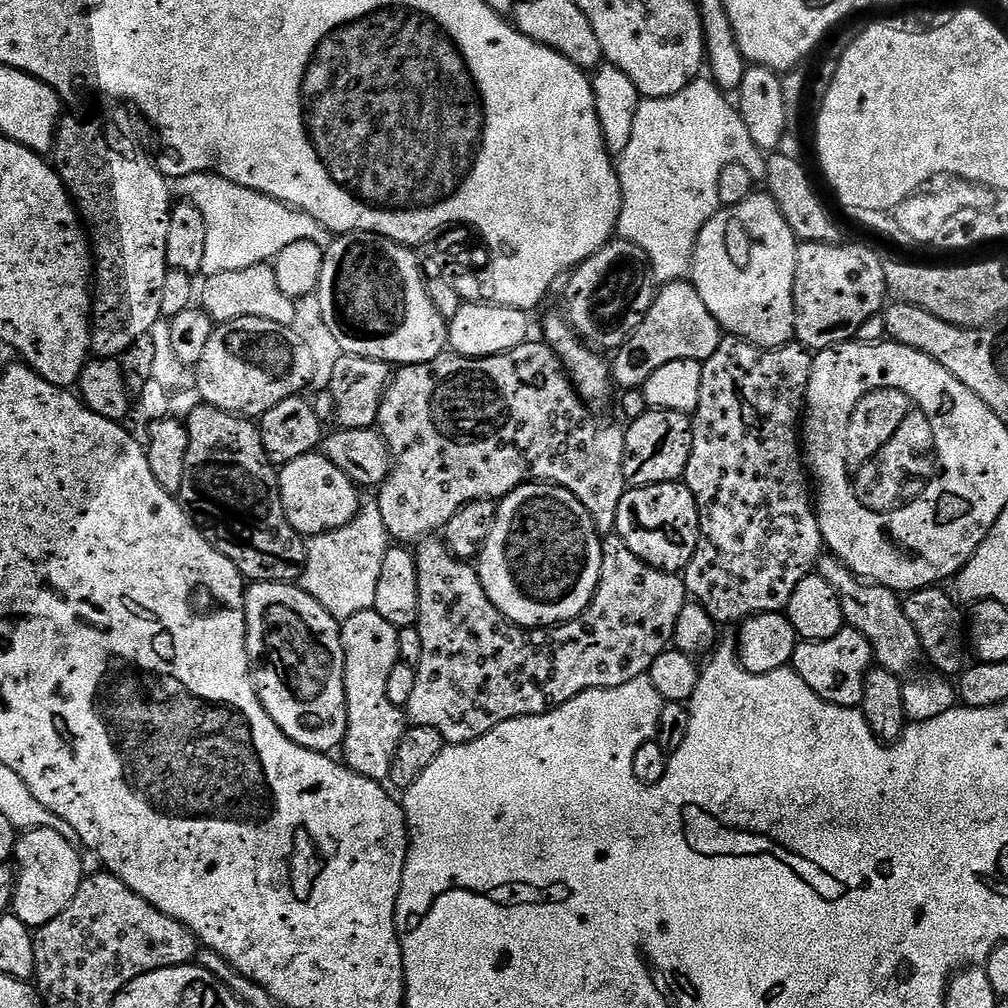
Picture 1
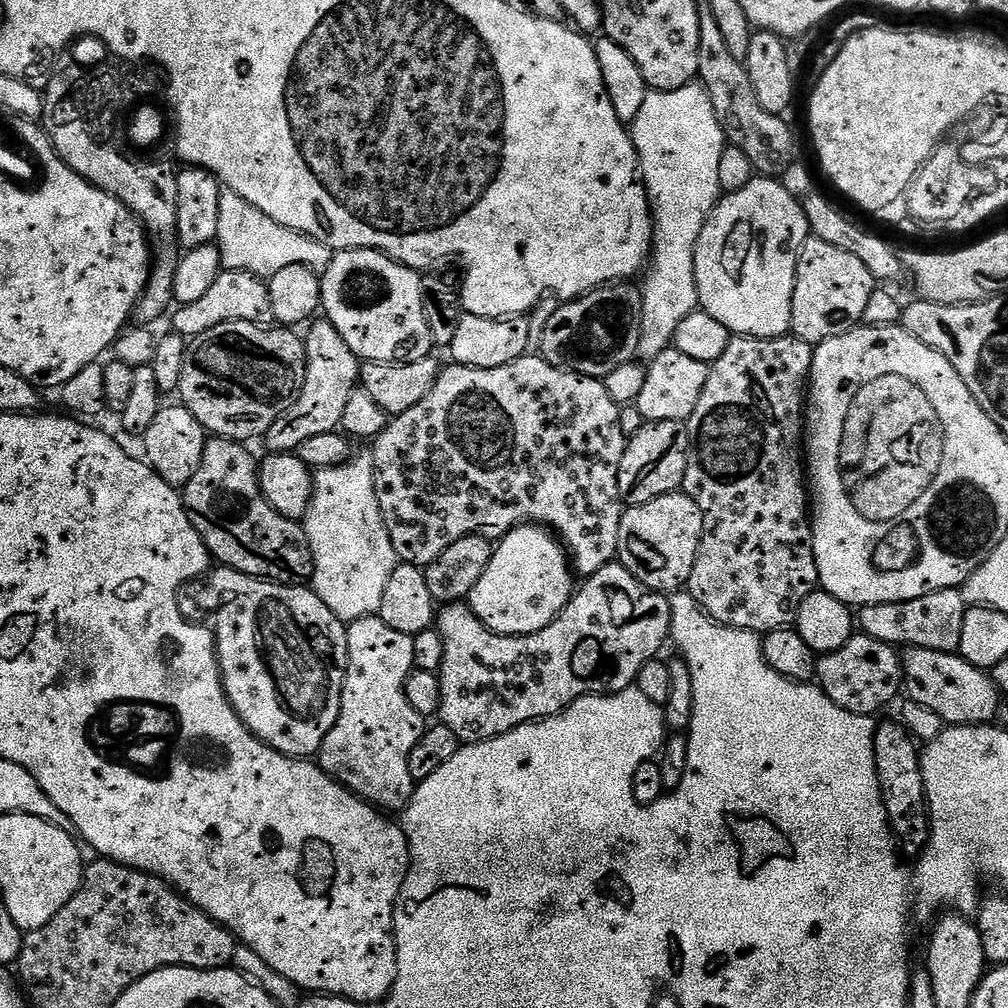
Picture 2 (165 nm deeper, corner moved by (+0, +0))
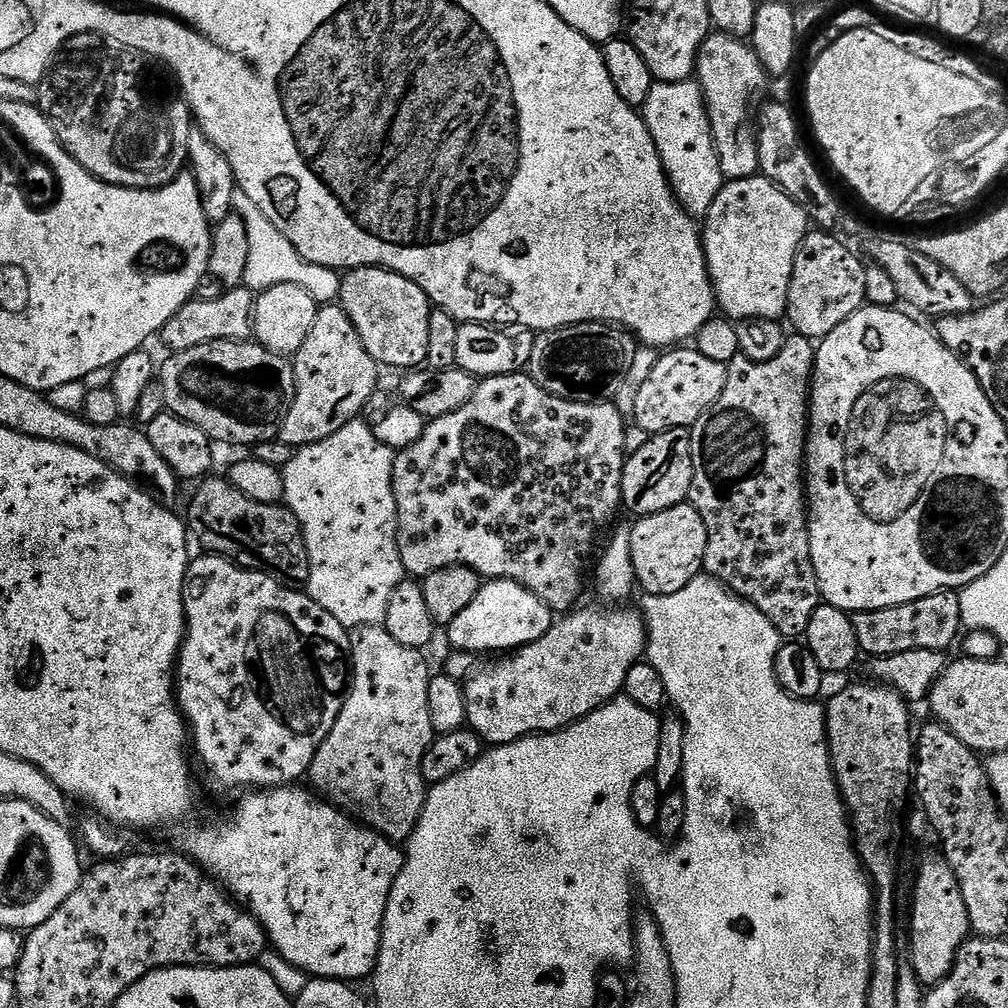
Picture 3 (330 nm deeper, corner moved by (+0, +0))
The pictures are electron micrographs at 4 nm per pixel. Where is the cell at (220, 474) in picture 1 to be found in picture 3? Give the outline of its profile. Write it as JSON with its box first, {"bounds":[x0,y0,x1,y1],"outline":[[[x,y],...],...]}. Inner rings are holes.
{"bounds":[186,478,310,586],"outline":[[[227,478],[212,479],[205,479],[199,485],[201,488],[193,494],[192,501],[188,504],[186,527],[195,543],[197,540],[202,547],[212,551],[209,553],[226,556],[240,567],[250,568],[253,572],[265,572],[289,586],[307,585],[310,578],[310,558],[298,518],[294,518],[290,509],[280,504],[259,504],[246,498],[246,494],[239,492]]]}

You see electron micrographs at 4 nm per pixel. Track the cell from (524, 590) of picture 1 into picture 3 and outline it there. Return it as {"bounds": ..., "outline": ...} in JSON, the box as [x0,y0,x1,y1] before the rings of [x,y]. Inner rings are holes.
{"bounds":[446,579,554,654],"outline":[[[489,579],[481,583],[474,602],[470,602],[454,622],[446,625],[446,632],[453,649],[477,654],[507,654],[546,635],[554,623],[552,612],[549,605],[517,580]]]}

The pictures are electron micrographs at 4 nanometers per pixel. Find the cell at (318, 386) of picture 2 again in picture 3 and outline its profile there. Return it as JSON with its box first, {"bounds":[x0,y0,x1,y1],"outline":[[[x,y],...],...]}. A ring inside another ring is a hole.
{"bounds":[279,303,381,449],"outline":[[[339,303],[326,304],[316,309],[314,326],[306,334],[306,342],[294,354],[296,393],[294,402],[280,427],[279,439],[292,449],[322,442],[330,434],[338,434],[342,426],[357,419],[368,407],[369,400],[378,392],[376,379],[381,369],[376,360],[362,346],[362,338],[350,322],[346,310]]]}

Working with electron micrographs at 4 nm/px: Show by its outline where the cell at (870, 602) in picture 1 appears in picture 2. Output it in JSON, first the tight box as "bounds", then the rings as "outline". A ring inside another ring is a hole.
{"bounds":[902,648,1002,725],"outline":[[[904,648],[902,663],[902,688],[907,699],[932,711],[945,725],[991,724],[997,719],[995,716],[1000,708],[1002,693],[985,669],[970,666],[970,662],[957,653],[925,648]]]}

